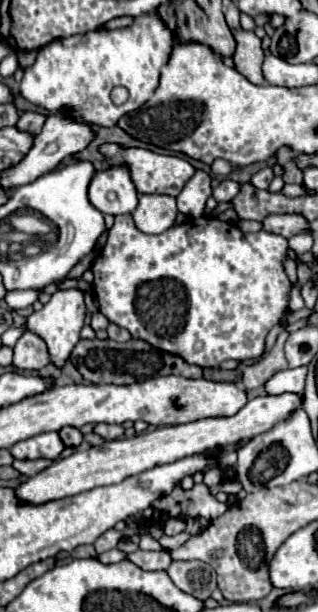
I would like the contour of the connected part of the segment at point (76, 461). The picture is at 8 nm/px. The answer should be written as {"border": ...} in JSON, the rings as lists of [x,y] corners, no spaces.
{"border":[[[298,393],[254,397],[236,415],[230,415],[230,417],[206,417],[202,421],[192,421],[190,425],[158,427],[154,431],[140,433],[132,439],[104,441],[102,445],[78,449],[74,455],[54,461],[48,469],[30,477],[26,483],[22,483],[16,489],[16,495],[24,503],[46,503],[52,499],[78,495],[82,491],[88,491],[100,485],[120,483],[126,477],[138,475],[146,469],[154,469],[154,465],[166,465],[166,461],[178,461],[178,457],[190,457],[194,453],[204,453],[206,449],[230,447],[238,441],[266,433],[278,421],[284,421],[286,417],[290,417],[290,413],[294,413],[294,409],[298,409],[300,403],[302,403],[302,395]]]}

